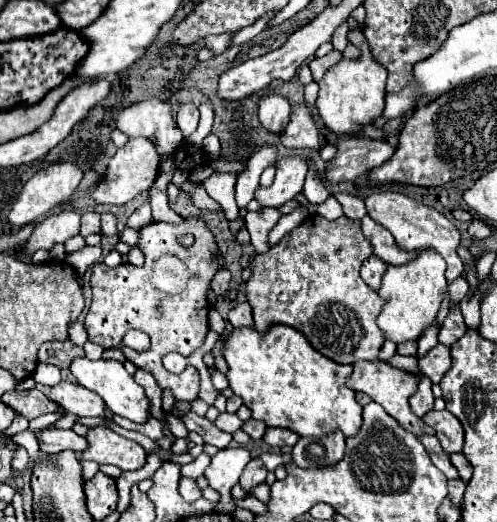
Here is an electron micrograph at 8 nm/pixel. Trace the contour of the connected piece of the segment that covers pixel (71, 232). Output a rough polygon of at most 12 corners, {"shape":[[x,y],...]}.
{"shape":[[80,213],[48,215],[26,243],[26,253],[52,249],[78,235]]}

